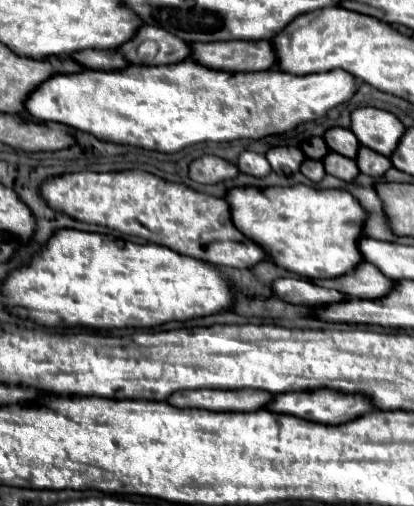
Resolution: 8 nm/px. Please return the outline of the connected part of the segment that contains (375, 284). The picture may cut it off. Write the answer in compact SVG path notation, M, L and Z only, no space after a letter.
M367 261L343 277L321 279L321 281L313 281L313 283L321 285L321 287L337 289L355 299L383 299L395 287L393 279L385 277L375 265L371 265Z

